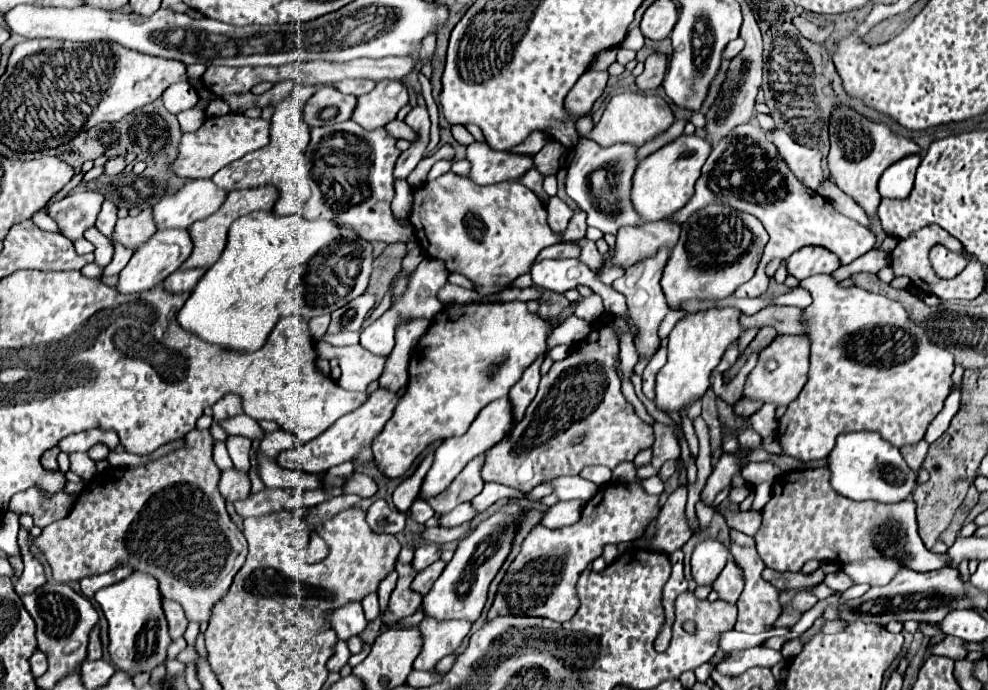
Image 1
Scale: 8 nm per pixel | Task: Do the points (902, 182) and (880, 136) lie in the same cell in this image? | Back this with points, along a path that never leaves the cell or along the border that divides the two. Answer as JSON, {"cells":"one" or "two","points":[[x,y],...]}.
{"cells":"two","points":[[882,198],[878,191],[878,183],[882,173],[900,159],[921,154]]}

